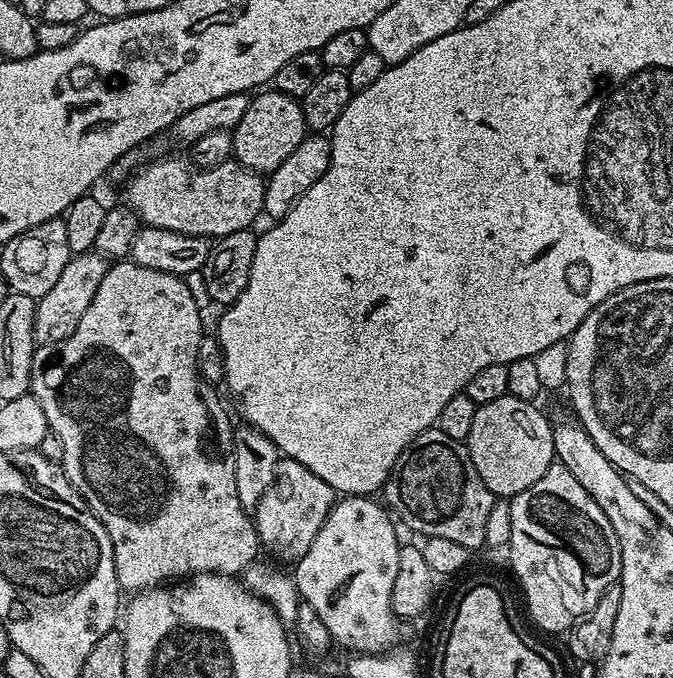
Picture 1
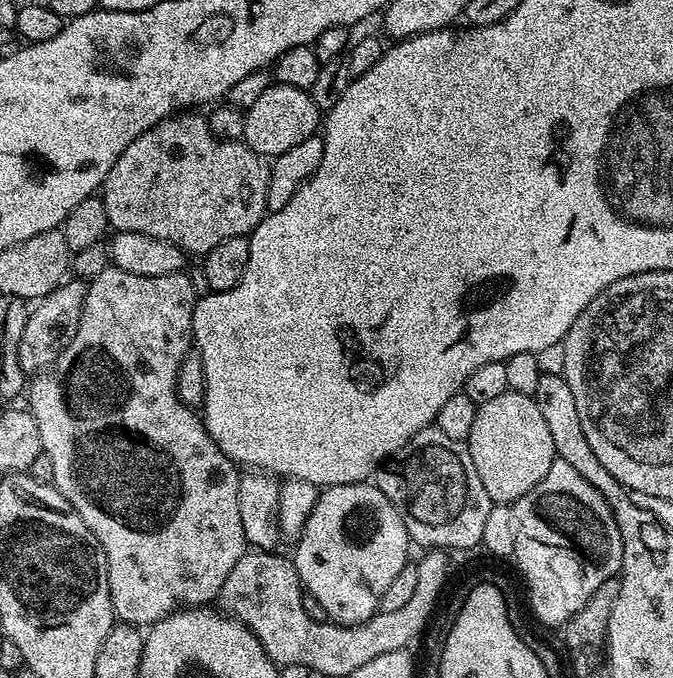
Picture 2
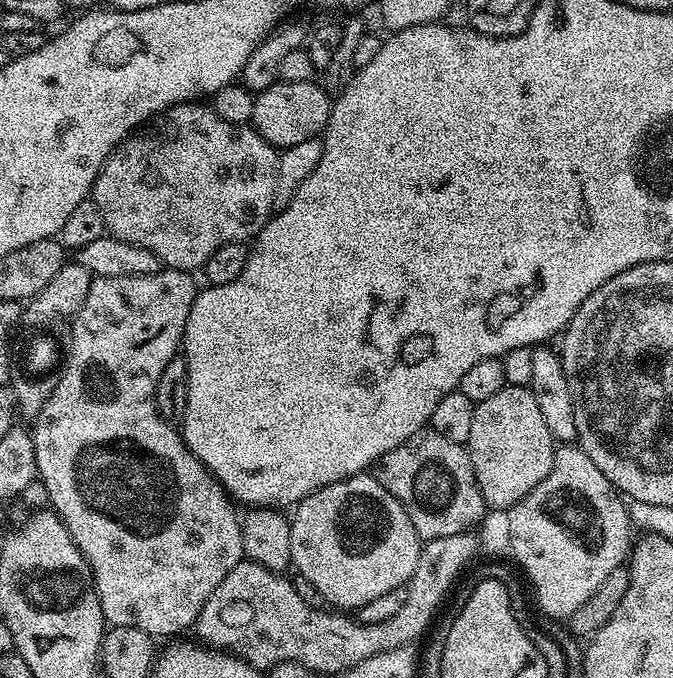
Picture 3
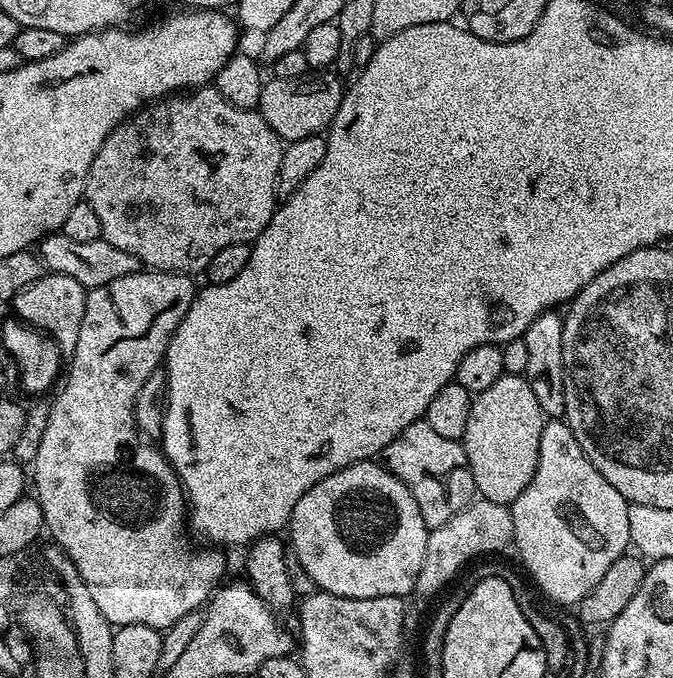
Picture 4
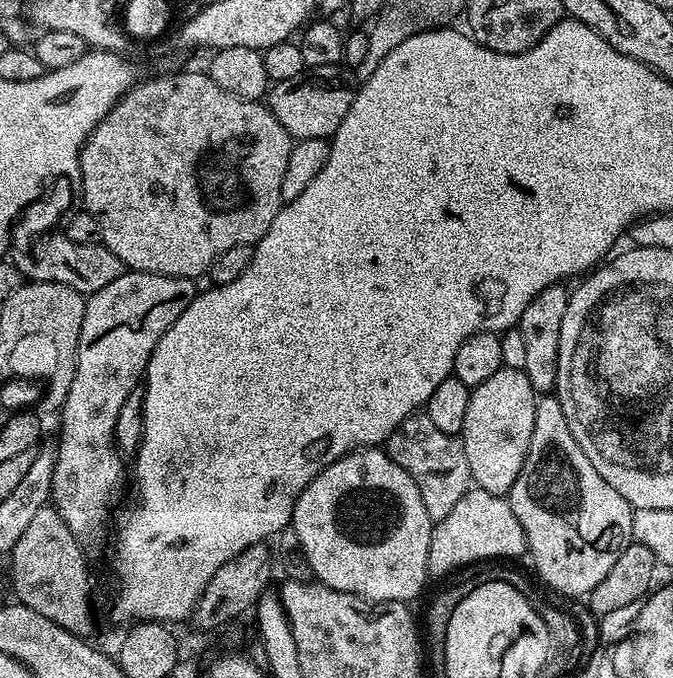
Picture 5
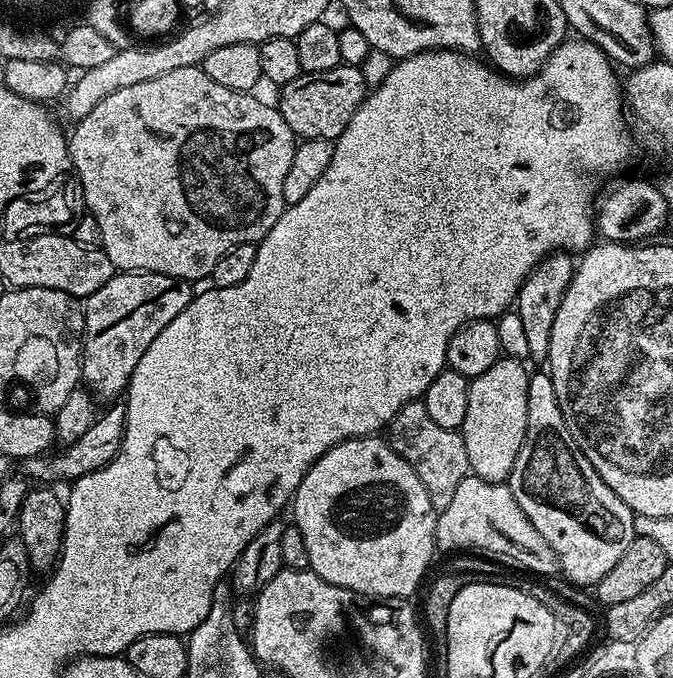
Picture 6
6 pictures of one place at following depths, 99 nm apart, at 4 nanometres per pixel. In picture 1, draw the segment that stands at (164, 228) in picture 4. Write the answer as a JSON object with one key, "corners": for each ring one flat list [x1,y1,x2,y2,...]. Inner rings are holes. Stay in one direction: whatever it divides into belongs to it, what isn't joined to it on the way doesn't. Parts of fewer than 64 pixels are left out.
{"corners":[[168,156,149,164,147,161,132,173,126,184,126,204,135,212,141,225,178,230,191,236,219,238,243,228,251,229,252,223,261,219,265,185,261,173,252,172,232,158,211,166,197,166,184,160]]}

